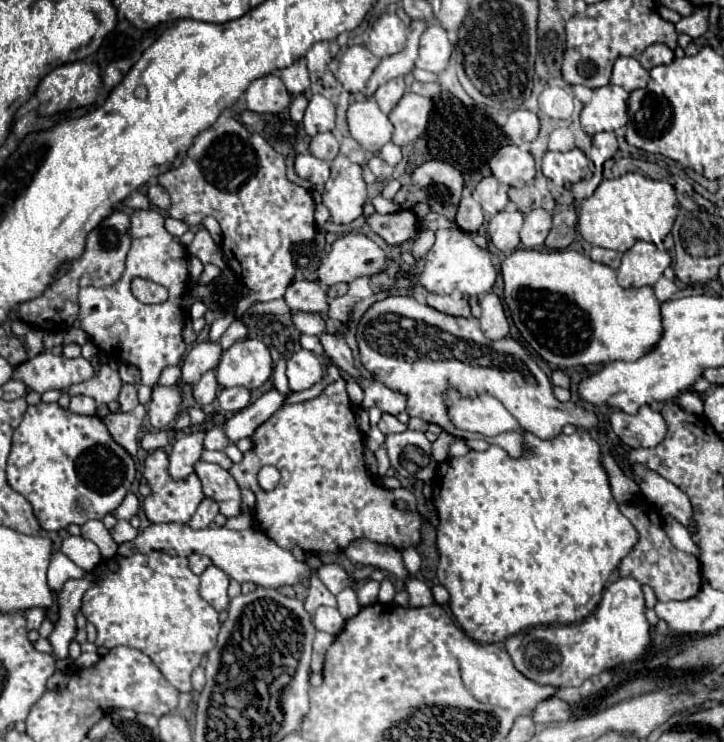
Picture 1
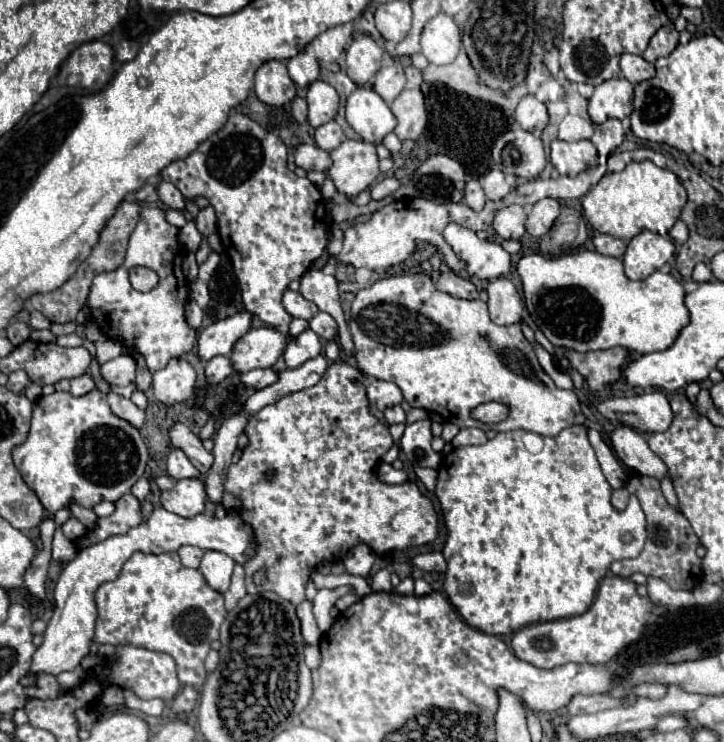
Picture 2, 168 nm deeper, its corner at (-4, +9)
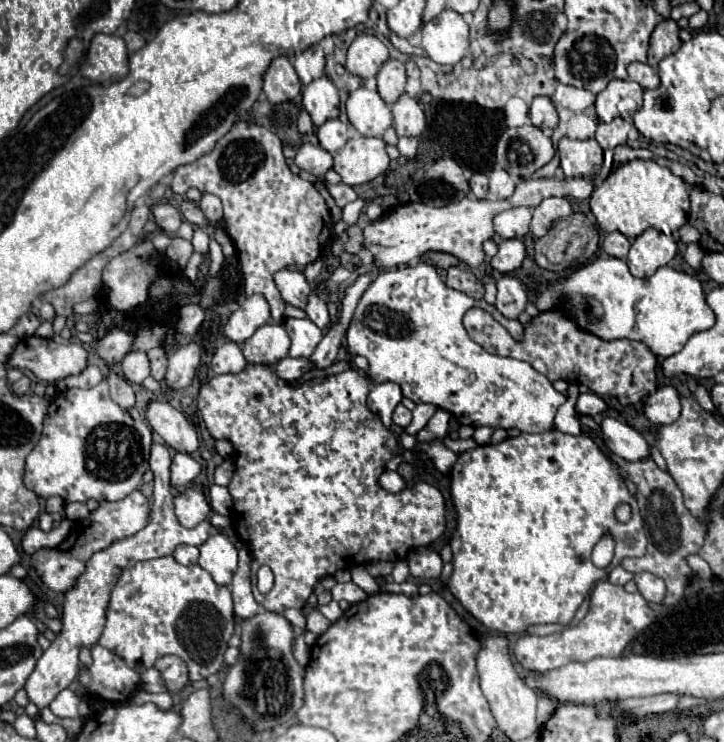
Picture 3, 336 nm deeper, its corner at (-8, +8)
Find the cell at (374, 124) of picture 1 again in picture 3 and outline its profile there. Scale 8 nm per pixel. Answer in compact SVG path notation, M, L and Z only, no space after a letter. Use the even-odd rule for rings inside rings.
M359 87L349 95L347 117L349 123L365 137L383 137L383 133L393 125L389 105L377 91L369 91L365 87Z

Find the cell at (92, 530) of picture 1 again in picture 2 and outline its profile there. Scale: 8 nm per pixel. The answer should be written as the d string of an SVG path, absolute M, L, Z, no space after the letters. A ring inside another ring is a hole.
M71 502L69 510L71 510L71 514L73 514L73 516L75 516L79 522L83 522L85 526L87 526L87 524L91 524L91 520L97 520L97 516L95 516L95 512L93 512L93 510L83 508L83 506L75 504L75 502Z

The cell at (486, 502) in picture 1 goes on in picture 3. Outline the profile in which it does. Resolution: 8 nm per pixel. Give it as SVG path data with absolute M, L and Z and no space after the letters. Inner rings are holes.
M547 431L547 433L521 433L517 437L509 437L499 445L479 445L475 449L469 449L465 453L459 455L457 463L451 469L451 499L457 511L457 529L455 535L451 539L451 551L453 551L453 575L447 581L447 589L453 593L453 597L489 631L497 631L503 635L519 635L525 633L529 625L543 625L543 623L563 623L567 625L575 611L581 607L581 603L585 601L585 597L591 593L591 589L595 587L597 581L605 579L609 569L617 567L621 559L625 557L641 557L645 553L645 545L647 545L647 537L643 531L643 519L639 515L639 507L637 507L637 499L635 495L629 493L627 485L621 481L617 467L613 465L613 461L609 457L603 455L603 451L595 445L595 441L587 435L567 435L567 433L559 433L559 431ZM619 503L629 503L633 509L633 515L629 519L629 523L619 523L615 519L615 507ZM611 535L615 541L615 559L611 561L611 565L607 569L597 569L591 563L591 551L593 547L599 543L601 537ZM631 535L635 539L635 545L629 547L623 543L623 539Z

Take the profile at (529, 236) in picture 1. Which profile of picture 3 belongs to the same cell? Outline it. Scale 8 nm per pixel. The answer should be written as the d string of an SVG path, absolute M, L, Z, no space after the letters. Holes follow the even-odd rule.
M549 197L543 199L535 209L533 209L533 221L531 221L531 233L535 237L543 237L553 221L567 217L571 213L571 205L567 199L561 197Z

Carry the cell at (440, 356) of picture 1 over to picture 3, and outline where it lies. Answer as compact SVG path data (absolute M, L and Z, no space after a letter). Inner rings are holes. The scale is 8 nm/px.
M419 263L415 267L403 267L381 273L363 293L355 315L349 325L349 353L363 355L369 361L369 377L375 383L393 381L401 385L401 391L407 399L419 403L431 403L449 411L461 425L471 427L503 427L503 429L519 429L523 433L543 433L553 429L553 419L557 409L567 401L563 393L559 393L553 383L535 371L527 361L511 359L511 357L497 357L487 353L481 345L469 339L463 327L463 315L471 307L481 307L499 321L515 341L523 341L523 325L515 319L505 319L493 305L485 303L483 299L471 299L461 291L449 289L441 277L437 275L435 267L429 263Z

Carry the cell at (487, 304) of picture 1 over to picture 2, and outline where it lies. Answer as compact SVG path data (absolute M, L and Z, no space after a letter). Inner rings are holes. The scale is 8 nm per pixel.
M497 278L489 282L489 316L499 326L509 326L515 322L521 322L523 312L523 300L521 294L517 294L515 284L509 278Z

